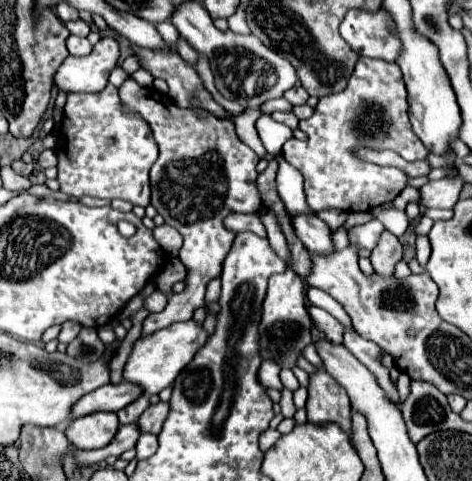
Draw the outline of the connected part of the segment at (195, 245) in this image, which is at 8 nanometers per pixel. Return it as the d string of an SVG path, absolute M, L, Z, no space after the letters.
M132 78L126 80L120 86L120 100L124 108L130 108L134 114L144 118L154 134L154 140L160 148L160 156L154 162L150 170L150 182L152 182L152 206L158 210L158 214L176 228L184 236L184 246L180 248L180 262L188 268L188 280L186 280L186 290L180 294L172 294L168 306L158 312L150 314L144 324L142 324L142 336L150 336L156 330L168 328L176 320L188 320L192 318L192 312L196 306L204 306L204 294L206 294L206 284L220 276L222 270L222 260L226 258L228 250L232 248L234 242L234 232L226 230L222 220L232 214L232 212L254 212L254 208L260 208L260 196L256 190L256 164L258 156L236 136L234 124L222 118L214 118L212 114L208 116L198 116L192 108L182 110L178 108L170 98L160 98L160 94L152 88L144 88L136 84Z

